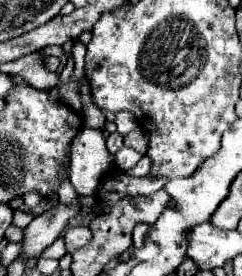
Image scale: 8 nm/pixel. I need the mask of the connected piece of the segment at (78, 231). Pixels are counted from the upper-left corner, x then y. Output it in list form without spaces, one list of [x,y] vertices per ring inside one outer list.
[[[87,226],[69,228],[63,238],[65,238],[65,244],[67,244],[67,252],[69,252],[69,254],[73,254],[75,250],[83,248],[85,244],[89,244],[89,242],[93,240],[93,236],[91,236],[91,232],[89,232]]]

